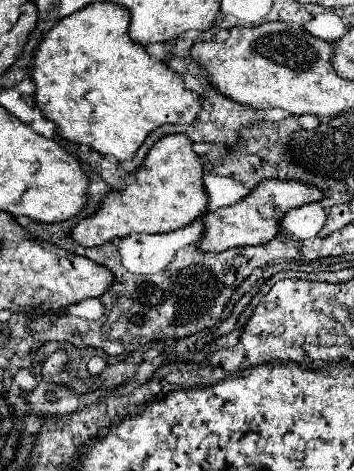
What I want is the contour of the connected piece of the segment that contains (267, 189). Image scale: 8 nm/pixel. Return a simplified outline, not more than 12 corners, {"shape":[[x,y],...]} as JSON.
{"shape":[[265,180],[207,212],[199,248],[265,244],[289,210],[325,198],[299,180]]}

